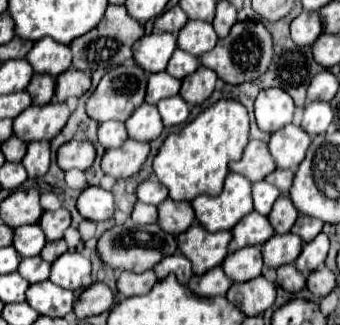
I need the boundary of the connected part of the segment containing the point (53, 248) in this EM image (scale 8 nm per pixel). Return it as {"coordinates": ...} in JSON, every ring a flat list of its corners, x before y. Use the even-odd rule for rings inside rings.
{"coordinates":[[65,240,47,242,45,248,41,250,41,258,47,260,47,262,53,262,53,260,57,260,61,254,65,254,65,252,67,252,67,244,65,244]]}

